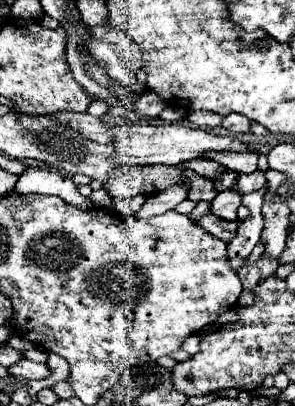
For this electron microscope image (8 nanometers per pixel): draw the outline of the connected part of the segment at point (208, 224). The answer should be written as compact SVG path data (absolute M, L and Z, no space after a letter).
M214 214L204 216L204 218L200 220L200 226L202 226L204 230L208 230L212 236L216 236L216 238L220 238L220 240L224 240L224 242L228 242L230 238L234 238L234 236L236 236L236 230L238 230L236 220L234 220L234 222L224 222L224 220L216 218Z

